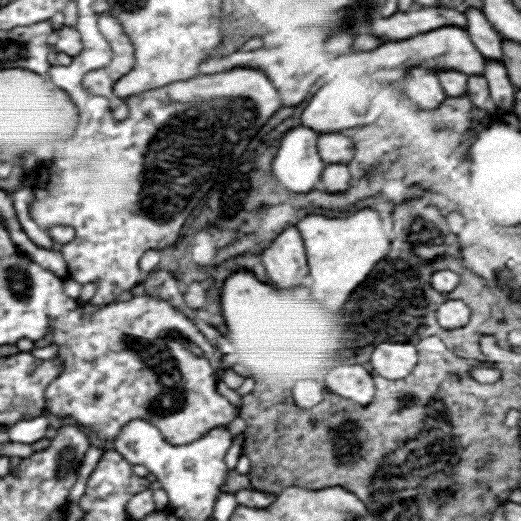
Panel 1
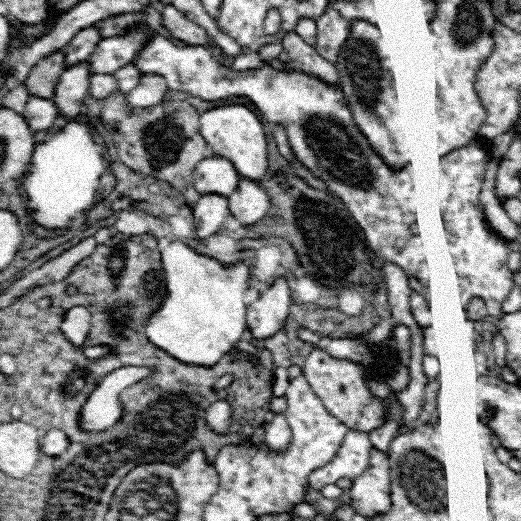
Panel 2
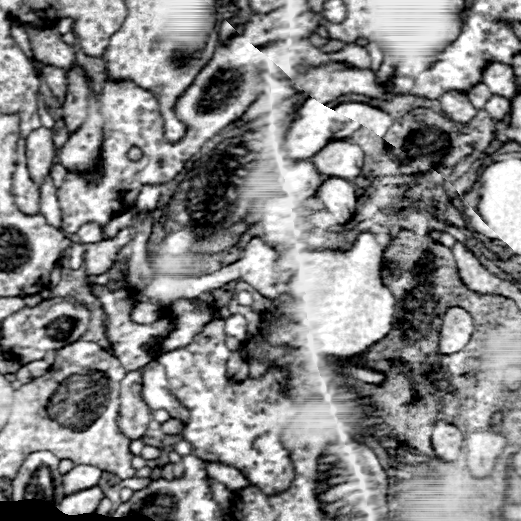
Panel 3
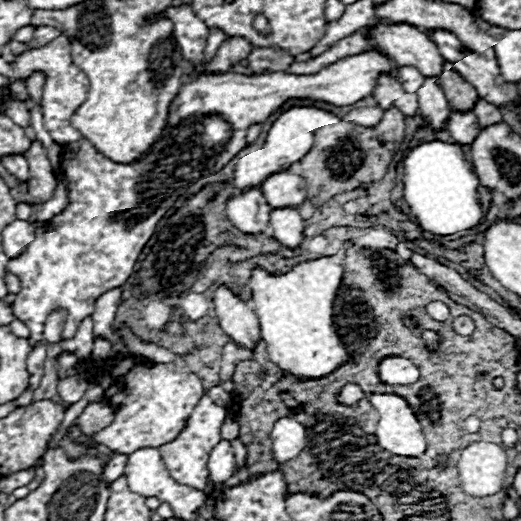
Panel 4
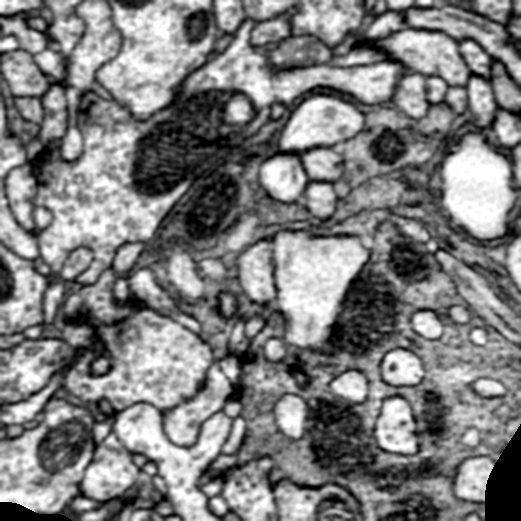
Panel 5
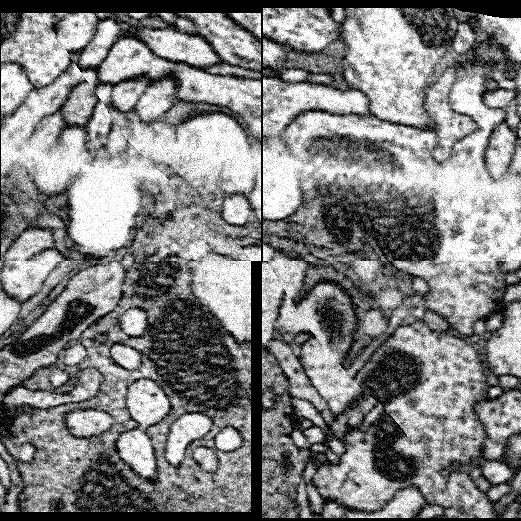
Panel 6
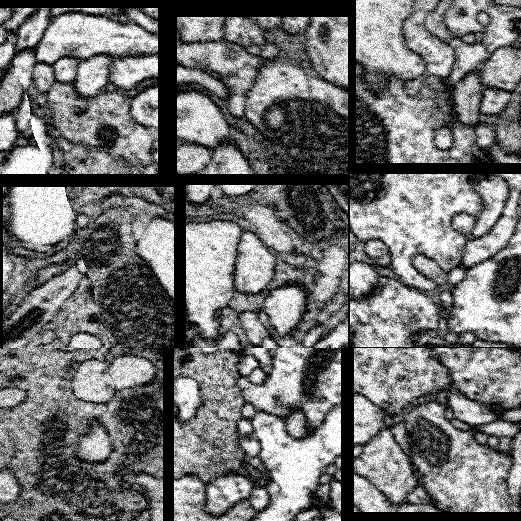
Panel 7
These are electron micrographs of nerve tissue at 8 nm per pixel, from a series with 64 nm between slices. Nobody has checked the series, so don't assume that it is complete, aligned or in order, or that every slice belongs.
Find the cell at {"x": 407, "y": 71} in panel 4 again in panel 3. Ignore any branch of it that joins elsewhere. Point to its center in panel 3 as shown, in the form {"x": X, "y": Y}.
{"x": 478, "y": 95}

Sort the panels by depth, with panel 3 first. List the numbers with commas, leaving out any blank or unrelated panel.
3, 2, 4, 5, 7, 1, 6

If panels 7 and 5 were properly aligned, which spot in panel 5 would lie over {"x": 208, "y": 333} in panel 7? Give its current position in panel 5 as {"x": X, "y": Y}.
{"x": 300, "y": 336}

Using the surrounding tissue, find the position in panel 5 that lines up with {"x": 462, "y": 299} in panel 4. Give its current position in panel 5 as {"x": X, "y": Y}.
{"x": 480, "y": 308}

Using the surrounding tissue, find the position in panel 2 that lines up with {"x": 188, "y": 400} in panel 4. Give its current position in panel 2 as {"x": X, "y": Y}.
{"x": 314, "y": 380}

